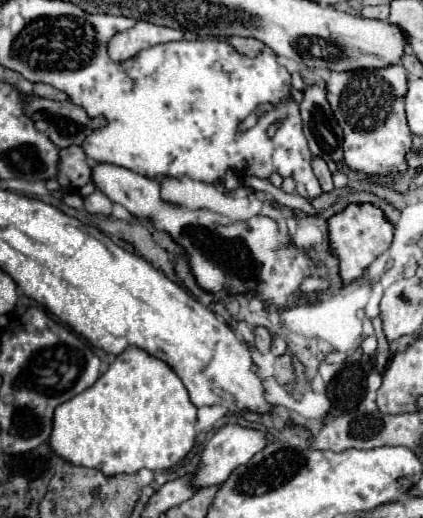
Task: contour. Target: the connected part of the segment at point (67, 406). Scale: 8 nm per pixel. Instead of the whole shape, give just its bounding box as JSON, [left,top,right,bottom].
[51,348,197,474]

